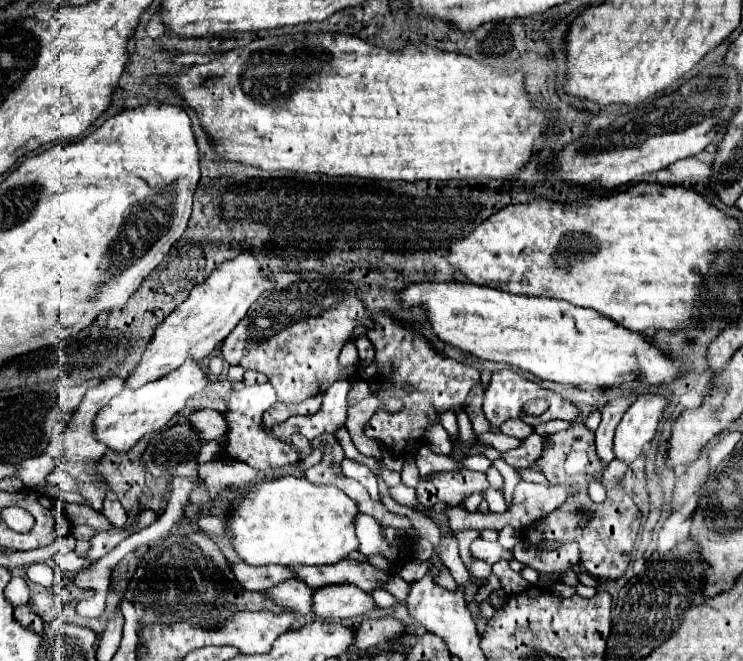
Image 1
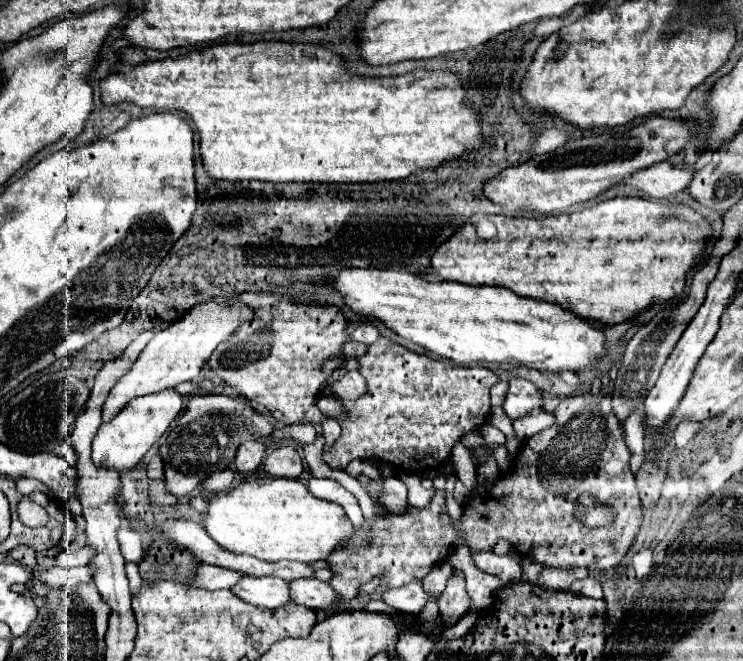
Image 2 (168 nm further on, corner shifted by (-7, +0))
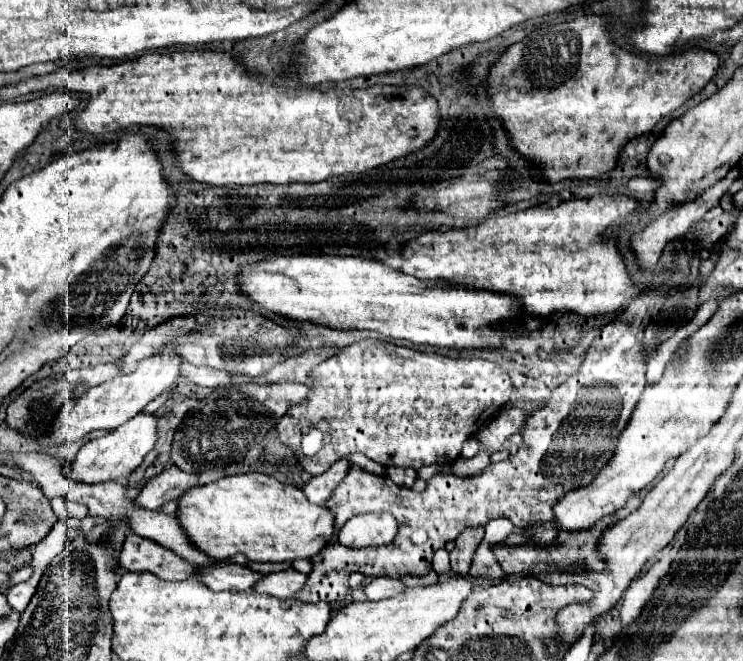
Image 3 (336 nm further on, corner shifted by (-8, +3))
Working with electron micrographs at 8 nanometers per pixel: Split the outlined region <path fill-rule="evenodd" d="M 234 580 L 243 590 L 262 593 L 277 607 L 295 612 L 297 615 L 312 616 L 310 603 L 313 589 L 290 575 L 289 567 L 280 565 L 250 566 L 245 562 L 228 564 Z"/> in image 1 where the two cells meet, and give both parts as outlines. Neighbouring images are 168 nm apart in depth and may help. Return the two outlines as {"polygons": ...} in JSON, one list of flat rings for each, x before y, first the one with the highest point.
{"polygons":[[[245,562,228,564,230,571,233,571,234,580,243,590,253,593,264,593,265,589,271,588,274,584,294,578,290,575,289,567,280,565,250,566]],[[285,579,279,584,274,584,271,588,265,589,263,595,266,599,277,604,277,607,283,607,297,615,312,616,310,603,313,597,313,589,301,583,300,580]]]}

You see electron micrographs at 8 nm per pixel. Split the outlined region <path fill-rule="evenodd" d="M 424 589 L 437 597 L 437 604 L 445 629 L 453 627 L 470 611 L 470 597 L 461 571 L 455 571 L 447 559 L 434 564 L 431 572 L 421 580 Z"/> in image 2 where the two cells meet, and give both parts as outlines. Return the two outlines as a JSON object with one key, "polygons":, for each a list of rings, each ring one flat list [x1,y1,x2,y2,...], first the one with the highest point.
{"polygons":[[[445,559,444,561,440,561,440,563,434,564,431,572,428,572,428,575,421,581,424,589,437,597,442,595,442,591,448,585,448,581,455,577,455,573,454,566]],[[461,571,455,573,455,577,448,581,448,585,442,591,442,595,437,596,437,604,445,629,453,627,463,615,470,611,471,601]]]}

